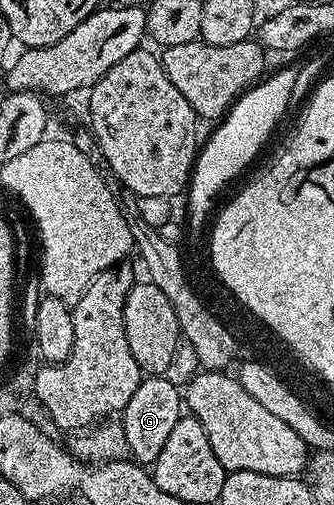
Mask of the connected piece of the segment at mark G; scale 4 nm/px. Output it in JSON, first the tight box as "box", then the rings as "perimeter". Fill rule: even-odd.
{"box":[120,375,184,465],"perimeter":[[[152,375],[143,378],[141,385],[132,393],[128,405],[120,412],[120,426],[125,450],[130,450],[129,458],[139,465],[152,465],[160,457],[160,449],[168,442],[172,429],[176,429],[176,421],[184,417],[184,395],[176,384],[166,375]]]}

